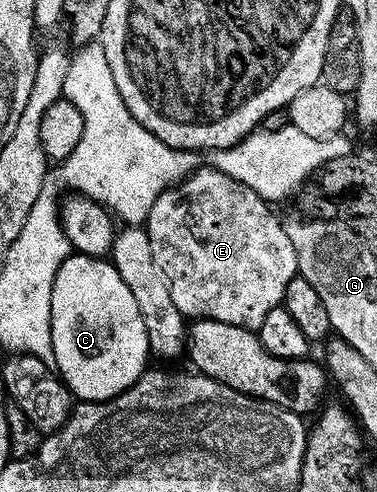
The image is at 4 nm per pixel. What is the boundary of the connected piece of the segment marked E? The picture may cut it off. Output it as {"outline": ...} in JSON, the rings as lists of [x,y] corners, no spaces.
{"outline":[[[207,166],[197,167],[196,171],[191,172],[185,180],[180,181],[172,188],[166,189],[158,198],[158,202],[154,202],[154,206],[150,206],[150,214],[146,221],[146,231],[150,238],[150,250],[154,254],[154,262],[158,262],[158,270],[162,270],[164,283],[170,290],[170,298],[174,302],[174,306],[178,306],[178,310],[184,317],[217,320],[218,322],[226,322],[230,326],[242,326],[243,328],[258,330],[262,326],[266,314],[270,314],[270,310],[281,307],[285,303],[284,295],[287,294],[292,279],[295,281],[298,276],[296,255],[281,217],[276,217],[268,208],[271,208],[269,201],[264,200],[258,194],[254,194],[254,190],[250,190],[250,186],[242,186],[242,182],[234,182],[234,178]]]}

